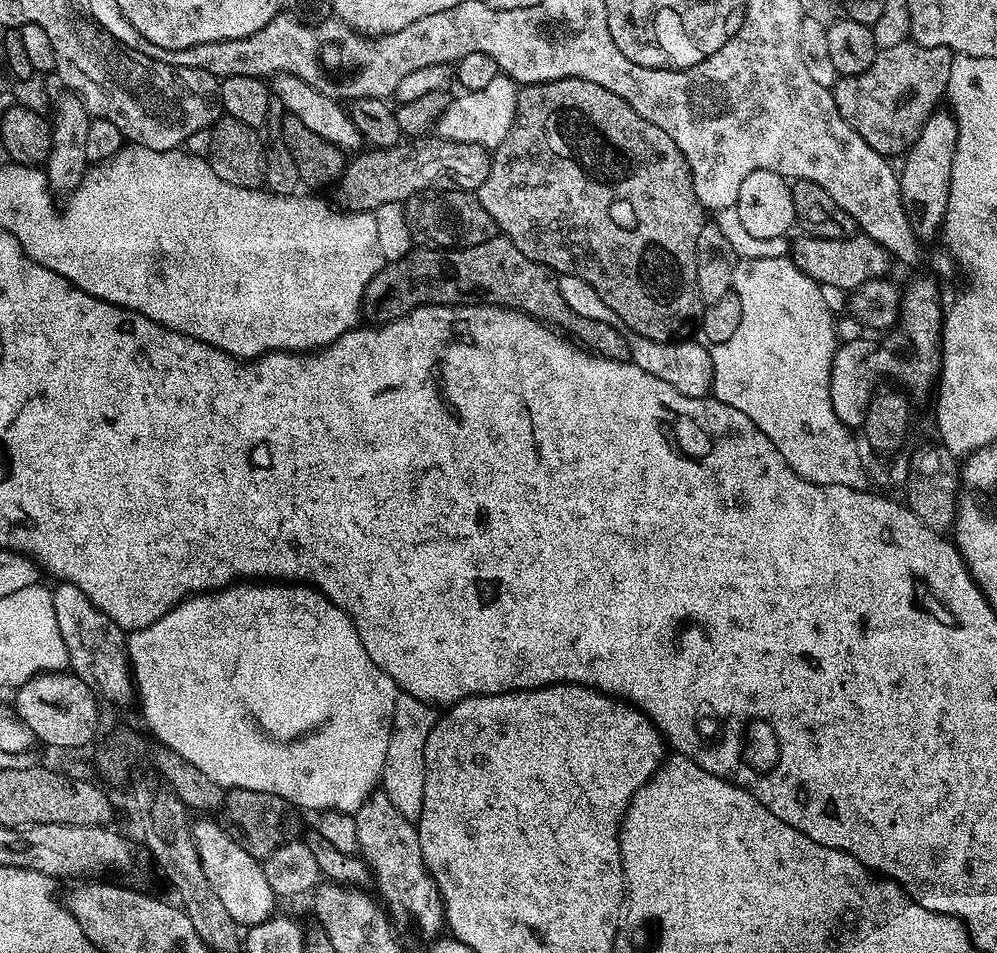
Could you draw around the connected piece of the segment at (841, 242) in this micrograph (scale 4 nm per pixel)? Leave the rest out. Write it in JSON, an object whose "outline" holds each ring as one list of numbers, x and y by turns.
{"outline":[[804,234,800,241,790,248,790,258,805,274,814,278,817,284,838,286,845,290,861,288,871,280,883,280,889,275,894,257,874,238,863,234,846,234,842,238,822,238]]}

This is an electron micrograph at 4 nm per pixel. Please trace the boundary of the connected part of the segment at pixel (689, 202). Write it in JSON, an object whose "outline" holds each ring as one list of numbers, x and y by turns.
{"outline":[[562,78,541,84,525,84,516,94,516,113,514,122,510,126,510,134,491,153,492,165,486,182,478,190,478,195,486,214,494,218,497,229,526,254,534,262,544,264,551,268,553,273,560,276,570,276,581,285,587,286,596,296,617,316,625,329,640,332,652,340,668,342,677,335,683,324,688,324,692,319,699,317,702,312,700,295,698,294,698,234,702,234,702,226,706,222,706,209,701,204,698,194,694,194,692,181,692,168,686,162,682,150,654,122,646,122,634,106,630,106,618,94,606,90,606,86,598,86,598,82,586,82,582,78]]}

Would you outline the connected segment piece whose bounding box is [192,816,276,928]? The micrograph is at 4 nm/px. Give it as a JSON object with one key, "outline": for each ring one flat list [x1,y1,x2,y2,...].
{"outline":[[201,817,192,824,192,837,195,840,195,849,198,850,202,870,209,879,210,886,222,901,222,906,229,911,230,918,242,928,258,925,269,919,274,913,276,897,266,879,261,861,247,854,242,849,239,839,232,837,216,822,209,817]]}

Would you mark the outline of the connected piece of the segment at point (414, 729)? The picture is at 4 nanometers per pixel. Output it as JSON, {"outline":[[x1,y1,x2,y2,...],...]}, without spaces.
{"outline":[[399,693,394,708,390,743,386,750,386,761,383,762,381,789,390,802,398,807,398,812,407,820,419,821,422,802,425,801,425,750,430,730,438,719,435,709,412,695]]}

